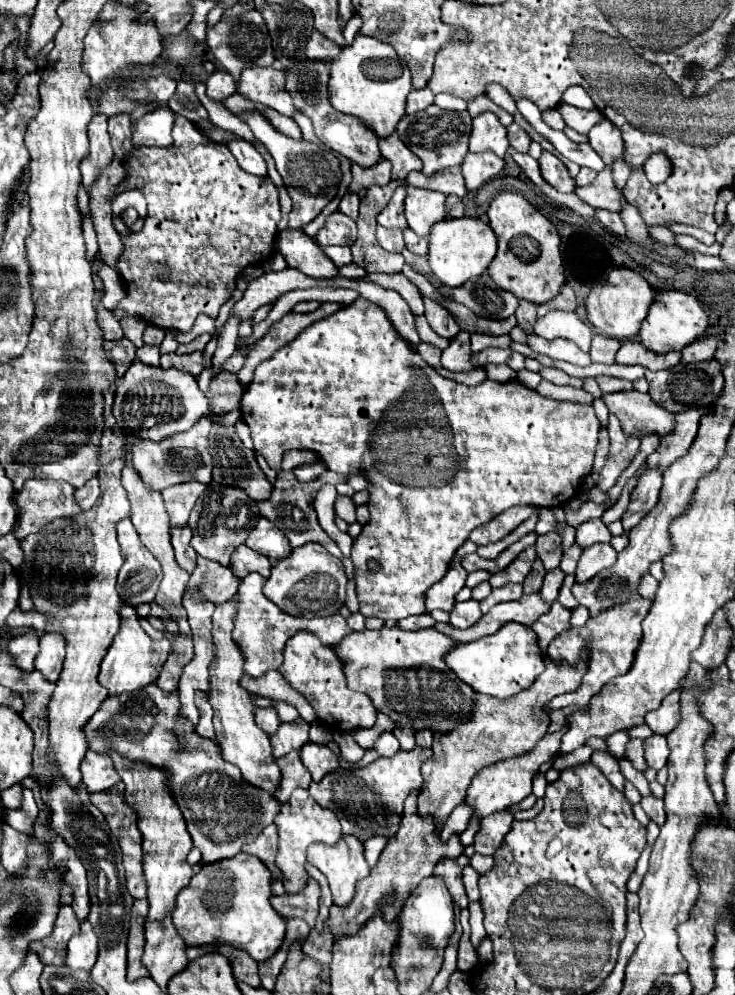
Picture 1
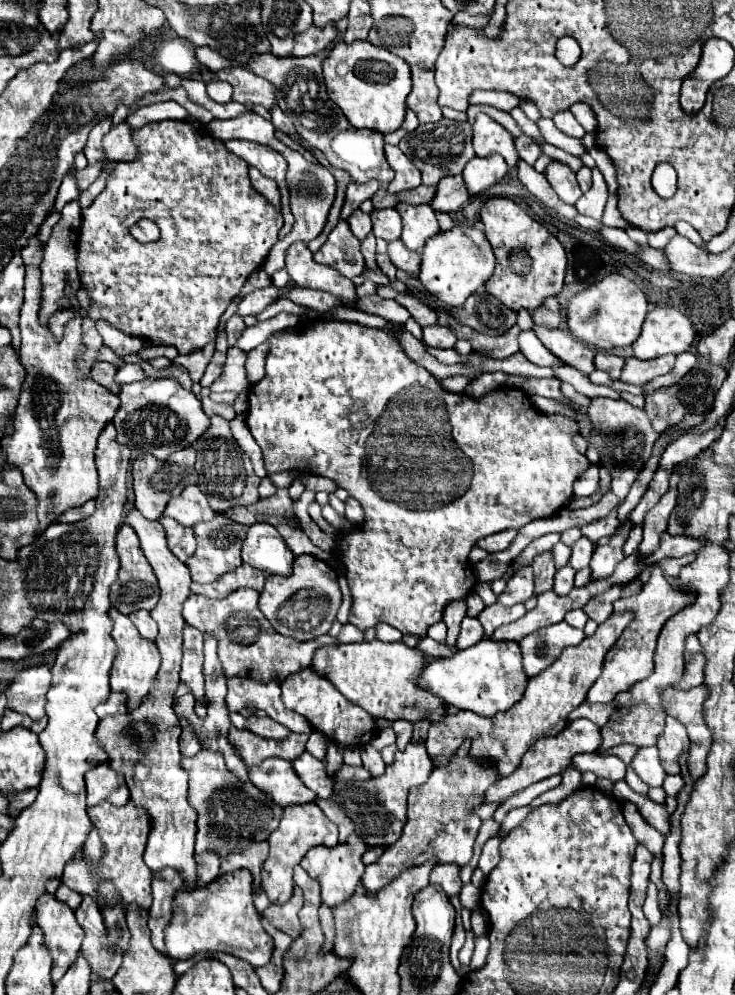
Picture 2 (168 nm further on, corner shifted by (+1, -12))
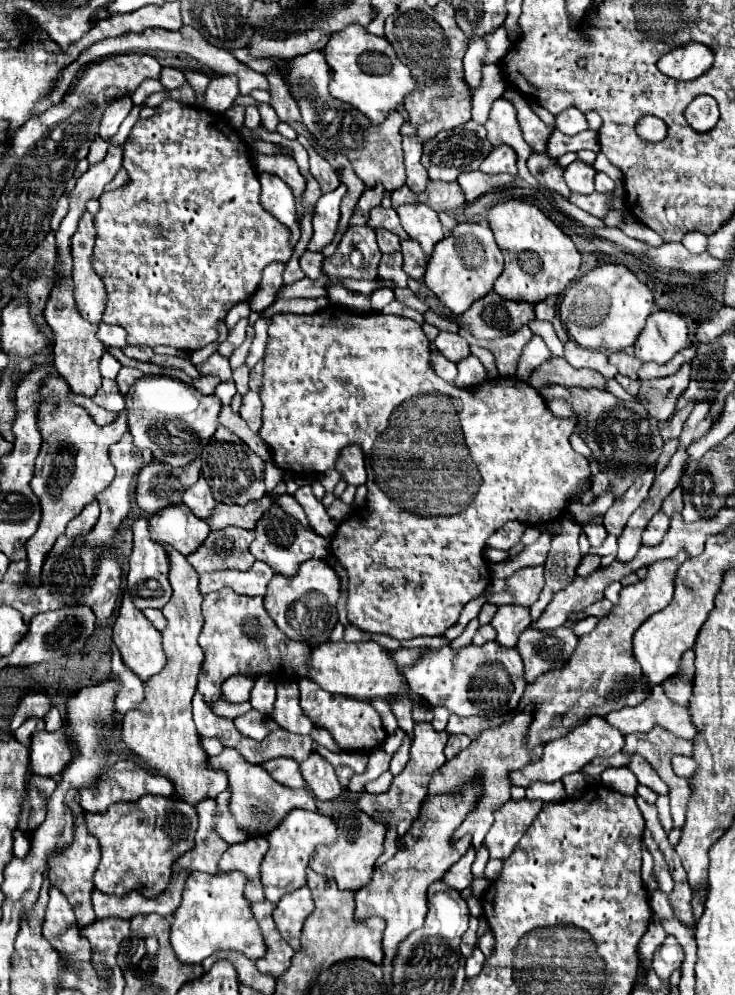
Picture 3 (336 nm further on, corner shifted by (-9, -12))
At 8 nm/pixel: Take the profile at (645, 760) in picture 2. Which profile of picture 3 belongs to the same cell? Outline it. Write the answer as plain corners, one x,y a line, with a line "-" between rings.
632,755
632,761
628,763
628,769
632,769
632,773
638,777
638,781
642,785
650,787
658,795
666,795
668,793
668,785
660,779
660,775
656,773
656,769
652,769
652,765
644,757

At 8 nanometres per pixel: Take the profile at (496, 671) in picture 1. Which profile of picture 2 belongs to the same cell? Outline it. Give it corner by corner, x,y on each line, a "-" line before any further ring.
482,639
474,647
456,651
452,657
428,661
416,683
420,689
438,695
448,707
492,717
494,713
506,711
522,699
528,677
522,669
522,653
516,641

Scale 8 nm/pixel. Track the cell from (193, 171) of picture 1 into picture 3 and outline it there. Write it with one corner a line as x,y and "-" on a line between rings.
166,99
158,105
156,115
152,119
140,119
126,143
124,143
124,169
128,171
128,183
102,193
100,195
100,211
94,217
94,227
96,227
96,245
94,245
94,255
92,255
92,269
96,275
104,281
106,287
106,309
102,315
104,323
120,325
128,333
128,345
170,345
180,351
196,351
206,347
208,343
218,339
218,323
226,317
226,313
240,301
246,301
260,285
262,281
262,271
268,263
272,261
282,261
286,263
292,257
292,245
290,245
290,229
282,225
276,217
272,217
262,205
260,205
260,183
258,183
258,173
252,165
248,145
240,139
236,131
230,129
228,121
224,121
224,115
208,113
206,109
196,109
196,107
186,107
180,101

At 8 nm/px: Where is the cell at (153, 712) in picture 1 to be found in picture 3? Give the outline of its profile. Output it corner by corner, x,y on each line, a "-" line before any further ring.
226,747
218,757
210,757
208,761
210,769
220,769
228,777
228,789
232,791
230,797
230,813
236,817
236,823
240,829
258,831
262,837
266,837
272,829
280,825
280,821
296,807
312,809
316,811
316,799
308,789
290,789
280,783
276,783
266,769
260,765
252,765
244,761
244,757
236,751

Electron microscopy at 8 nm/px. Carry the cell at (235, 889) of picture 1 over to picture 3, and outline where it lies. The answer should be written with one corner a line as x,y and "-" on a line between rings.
240,871
230,873
190,873
182,891
182,903
174,911
170,943
174,953
184,963
200,963
214,951
240,951
248,959
258,961
266,955
266,943
260,925
244,895
246,875

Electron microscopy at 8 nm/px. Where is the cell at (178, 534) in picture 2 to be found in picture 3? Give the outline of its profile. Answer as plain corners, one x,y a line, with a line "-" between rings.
182,503
152,515
150,533
154,541
166,541
182,555
190,555
204,543
210,527

